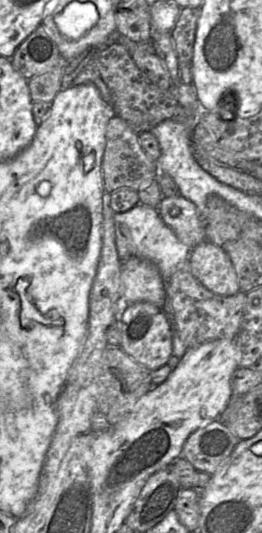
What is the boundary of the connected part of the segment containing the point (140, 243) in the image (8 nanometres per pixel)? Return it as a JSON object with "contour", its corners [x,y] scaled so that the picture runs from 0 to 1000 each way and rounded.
{"contour":[[[531,381],[485,398],[439,400],[435,424],[458,488],[473,492],[523,482],[573,490],[603,503],[630,531],[718,492],[729,467],[683,450],[592,390]]]}

